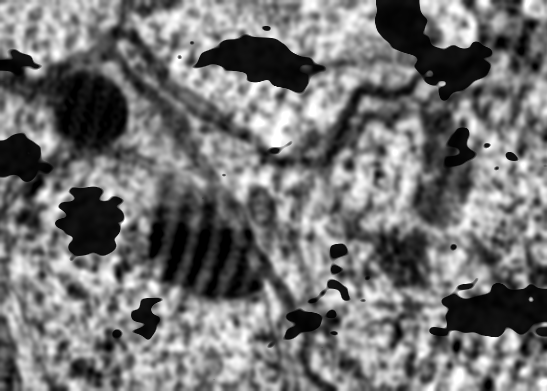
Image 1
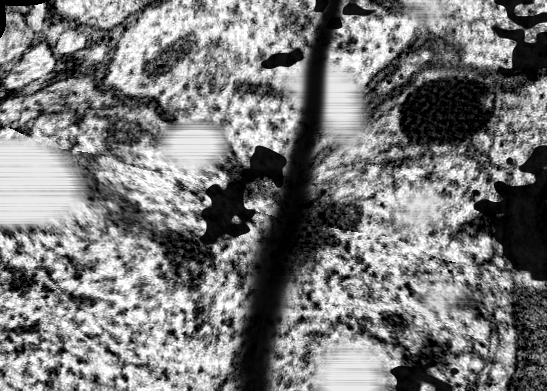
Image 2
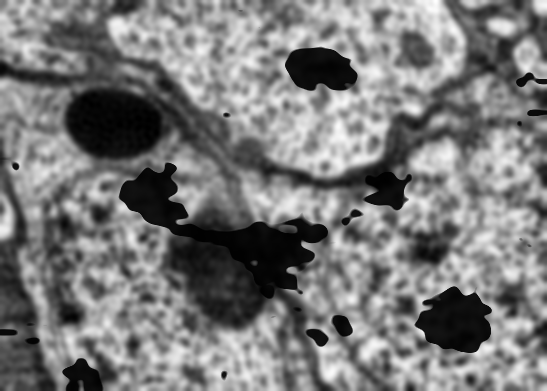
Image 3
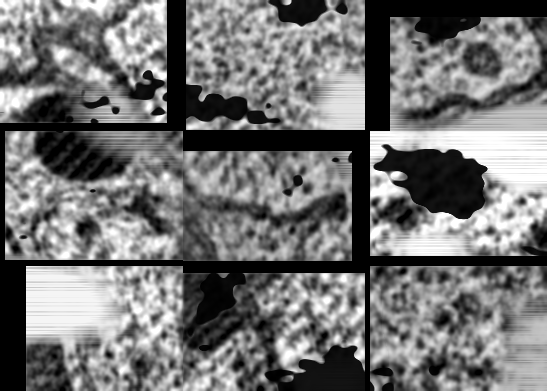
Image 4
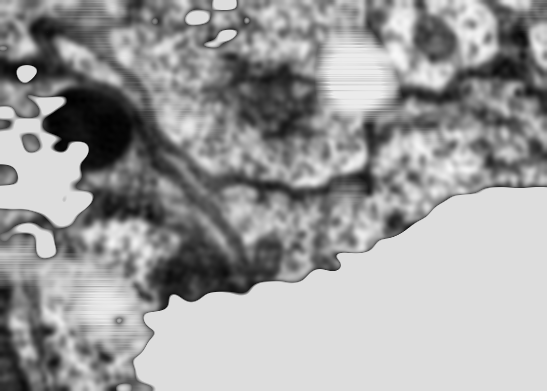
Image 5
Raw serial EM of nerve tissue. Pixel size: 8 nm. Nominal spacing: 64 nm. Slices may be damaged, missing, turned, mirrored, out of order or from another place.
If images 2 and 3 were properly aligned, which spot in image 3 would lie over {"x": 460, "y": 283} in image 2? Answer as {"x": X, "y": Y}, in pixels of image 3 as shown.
{"x": 65, "y": 289}

